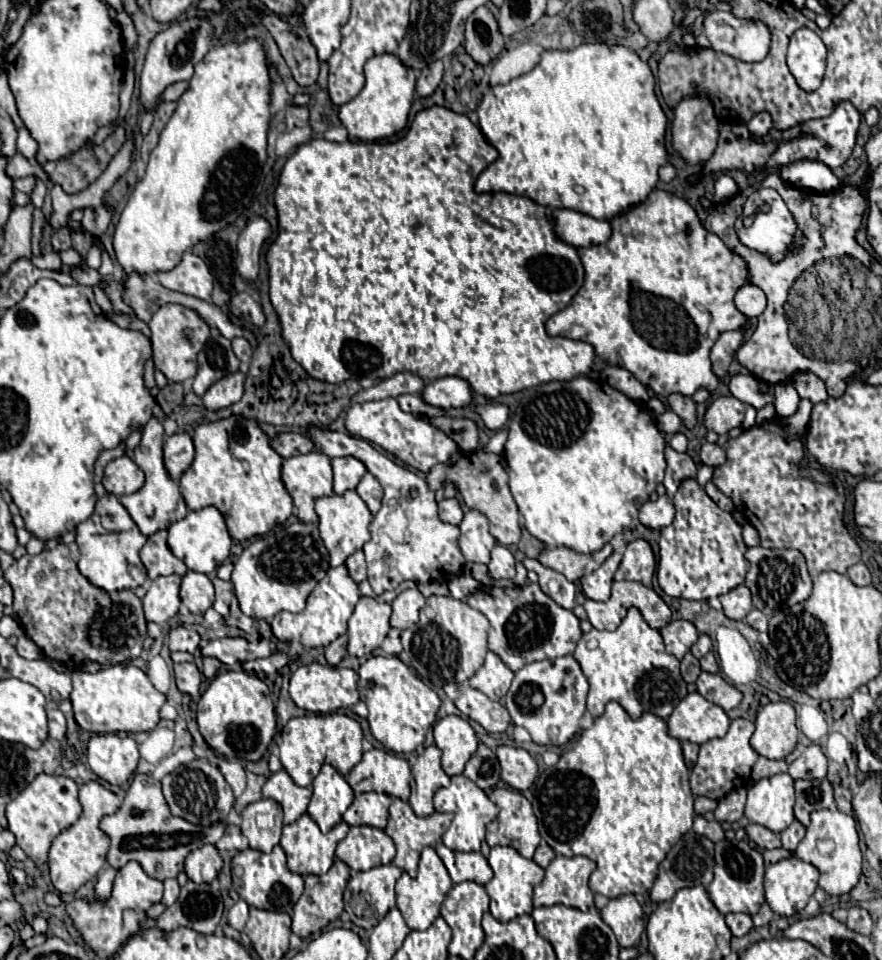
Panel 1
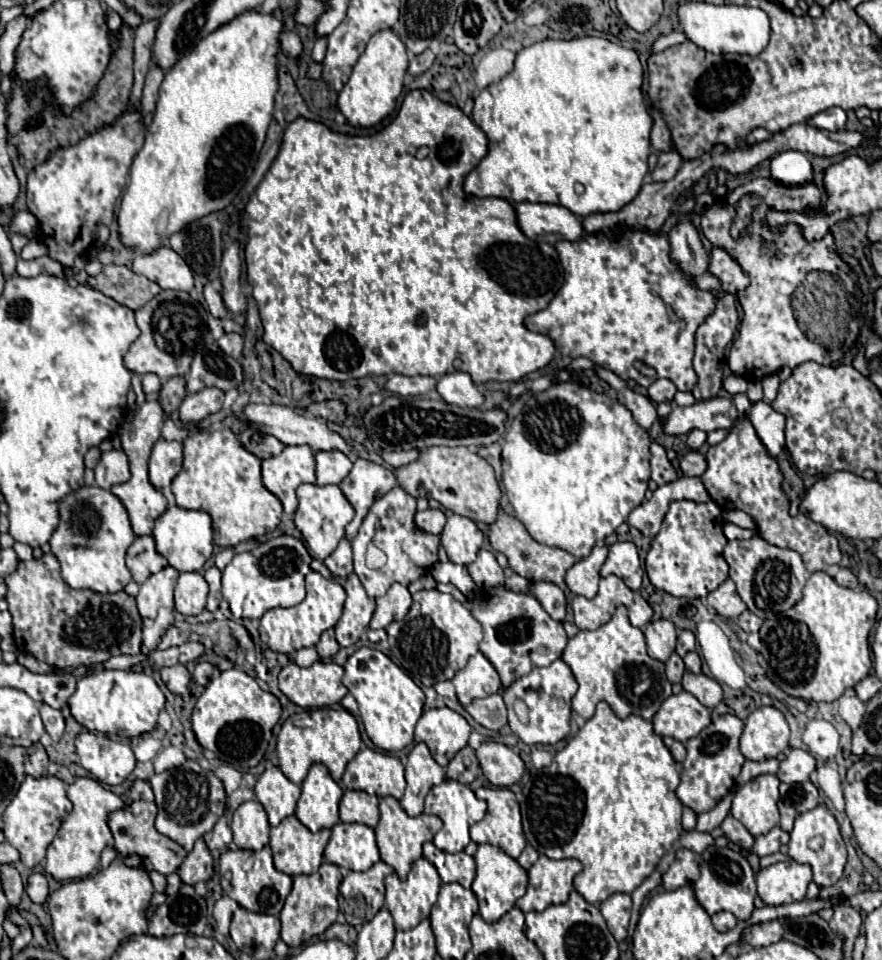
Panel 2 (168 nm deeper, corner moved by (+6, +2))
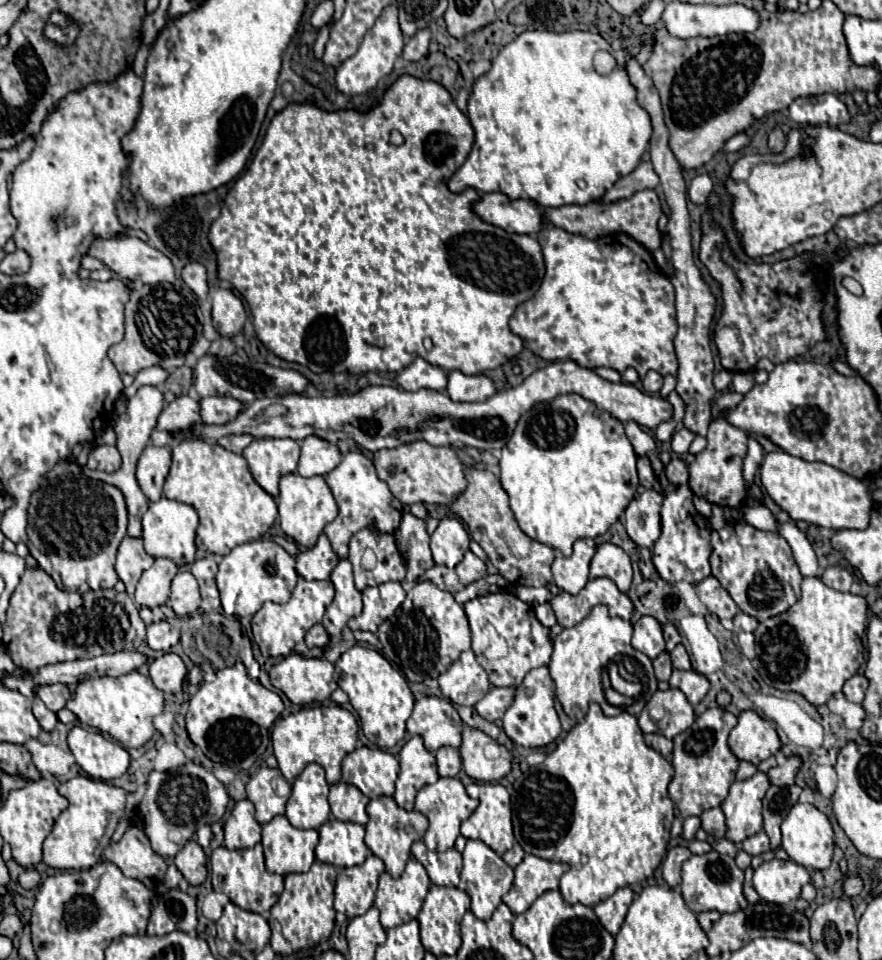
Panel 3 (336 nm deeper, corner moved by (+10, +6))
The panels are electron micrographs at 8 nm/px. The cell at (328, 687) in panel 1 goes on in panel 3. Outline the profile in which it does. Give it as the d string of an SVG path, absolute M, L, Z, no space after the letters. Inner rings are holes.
M290 653L288 657L284 657L280 663L276 663L270 669L270 681L276 689L280 689L292 703L296 705L312 705L312 703L322 703L326 701L334 689L338 689L334 677L334 665L330 661L326 661L324 657L302 657L298 653Z

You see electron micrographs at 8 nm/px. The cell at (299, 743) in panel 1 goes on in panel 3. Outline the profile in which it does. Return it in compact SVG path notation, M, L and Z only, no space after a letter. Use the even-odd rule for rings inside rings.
M340 705L332 707L304 707L288 717L276 721L272 731L274 757L278 759L278 769L288 781L294 781L308 763L318 763L326 771L326 781L340 781L342 759L356 749L358 743L358 723L356 717Z

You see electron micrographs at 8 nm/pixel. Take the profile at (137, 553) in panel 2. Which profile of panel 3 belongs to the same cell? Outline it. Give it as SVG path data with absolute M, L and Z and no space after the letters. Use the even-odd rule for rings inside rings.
M126 537L122 541L118 549L118 557L116 557L116 573L118 573L118 579L126 585L128 595L134 595L134 587L142 571L146 571L152 563L154 563L154 557L150 557L144 551L142 539Z

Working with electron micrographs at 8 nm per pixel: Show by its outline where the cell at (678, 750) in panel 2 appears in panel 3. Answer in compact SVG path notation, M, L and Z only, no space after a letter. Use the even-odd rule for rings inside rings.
M644 735L644 741L648 743L648 747L662 753L664 757L668 757L672 753L672 741L666 739L664 735Z

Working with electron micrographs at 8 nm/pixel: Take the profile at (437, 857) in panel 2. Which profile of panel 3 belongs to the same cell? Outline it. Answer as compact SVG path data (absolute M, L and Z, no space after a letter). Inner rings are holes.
M416 841L412 845L412 857L420 861L428 877L438 887L456 887L460 881L460 867L462 867L462 855L456 849L448 849L444 853L438 851L426 851L422 841Z

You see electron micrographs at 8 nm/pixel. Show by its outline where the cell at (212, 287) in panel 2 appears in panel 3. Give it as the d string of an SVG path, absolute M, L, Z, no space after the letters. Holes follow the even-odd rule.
M188 263L182 269L182 279L184 283L200 297L206 299L208 293L208 283L206 283L206 269L200 263Z

